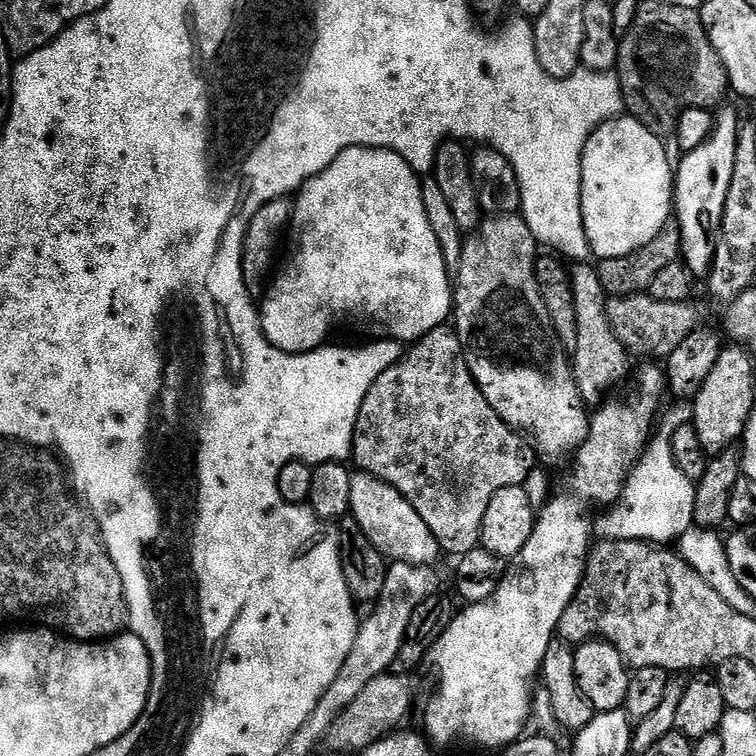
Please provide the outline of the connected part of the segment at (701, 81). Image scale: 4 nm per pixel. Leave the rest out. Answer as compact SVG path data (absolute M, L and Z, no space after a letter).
M664 2L664 4L652 4L649 8L641 7L637 11L633 24L620 40L620 56L616 60L614 69L615 75L620 77L620 89L624 95L624 107L627 115L631 116L633 120L638 121L642 126L646 126L657 134L671 133L677 126L677 120L688 108L701 108L707 110L716 110L725 103L724 95L729 95L730 89L728 86L728 75L722 66L722 62L718 58L718 54L714 50L714 46L710 42L710 38L706 34L706 30L700 21L700 13L694 8L683 8L682 6L674 6L671 2Z

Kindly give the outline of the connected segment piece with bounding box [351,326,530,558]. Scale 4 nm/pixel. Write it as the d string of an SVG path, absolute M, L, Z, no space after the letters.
M438 327L409 348L412 349L407 349L406 355L370 386L358 414L351 459L356 460L361 473L368 473L400 492L421 515L441 549L459 558L477 551L486 506L490 506L494 494L523 485L530 466L520 445L521 437L502 423L480 393L468 369L460 337L451 327Z

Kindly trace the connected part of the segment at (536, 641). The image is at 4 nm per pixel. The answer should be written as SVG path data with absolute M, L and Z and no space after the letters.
M558 495L549 499L547 503L539 509L538 519L535 521L532 537L526 542L526 546L521 550L518 556L511 557L509 566L503 573L502 579L497 583L494 594L489 600L484 600L480 604L469 604L461 607L461 612L454 615L447 621L446 627L439 633L438 639L430 648L430 659L436 667L436 676L440 679L440 696L432 696L428 700L428 705L424 708L424 724L428 727L426 736L433 745L436 744L452 744L455 740L465 740L468 744L477 744L480 748L497 748L503 750L509 744L515 744L517 740L525 735L524 723L528 720L528 715L534 711L534 693L532 694L532 679L537 679L538 673L543 666L543 660L546 658L548 649L553 647L554 637L557 635L560 619L562 614L566 614L566 610L572 605L572 601L576 598L581 584L584 582L584 574L586 571L586 561L590 556L590 544L588 548L588 528L590 532L590 520L585 514L576 516L576 508L568 508L568 504L564 504L564 500Z

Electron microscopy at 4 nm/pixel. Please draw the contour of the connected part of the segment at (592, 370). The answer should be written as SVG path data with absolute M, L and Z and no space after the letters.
M588 262L577 263L571 269L570 279L576 307L576 343L574 345L576 353L573 351L570 356L572 375L576 378L576 385L585 405L593 406L592 404L596 403L599 405L605 399L603 396L611 390L612 383L627 374L630 354L612 329L612 322L606 311L606 293L598 278L596 268Z

